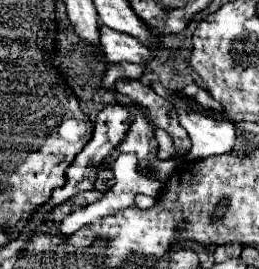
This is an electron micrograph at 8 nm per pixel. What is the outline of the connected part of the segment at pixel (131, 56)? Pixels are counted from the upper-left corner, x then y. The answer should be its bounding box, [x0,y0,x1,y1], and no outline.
[101,27,149,65]

